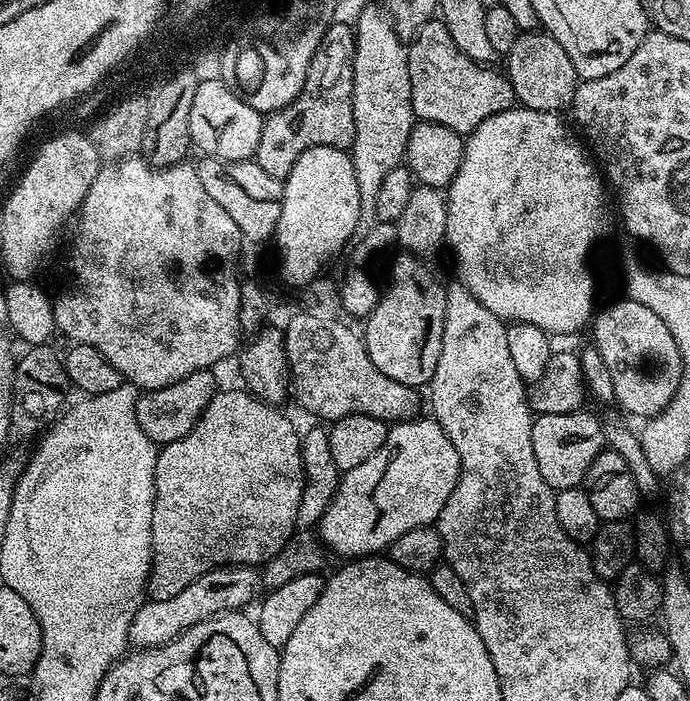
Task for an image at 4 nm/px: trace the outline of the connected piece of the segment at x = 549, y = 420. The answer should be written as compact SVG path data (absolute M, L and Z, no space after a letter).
M588 411L546 414L536 416L532 421L530 442L534 442L534 459L538 461L538 471L541 472L542 478L546 478L553 490L581 487L594 458L598 458L598 454L605 451L601 417L598 418Z

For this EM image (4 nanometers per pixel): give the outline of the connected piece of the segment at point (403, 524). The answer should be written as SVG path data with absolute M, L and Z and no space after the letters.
M424 419L393 423L380 449L366 458L366 462L341 475L334 498L318 525L319 539L329 553L348 556L344 558L368 558L383 553L394 542L394 538L402 538L406 530L426 528L439 521L442 506L446 506L446 498L450 498L460 477L460 459L454 450L454 442L446 438L442 426L435 419Z

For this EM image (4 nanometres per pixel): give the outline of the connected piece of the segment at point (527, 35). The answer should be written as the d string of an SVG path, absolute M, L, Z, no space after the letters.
M543 30L521 32L514 46L510 46L506 60L508 60L508 68L506 67L508 81L512 84L517 101L523 107L557 114L571 109L578 83L576 67L574 62L570 62L570 54L566 54L562 46L558 46L554 37Z

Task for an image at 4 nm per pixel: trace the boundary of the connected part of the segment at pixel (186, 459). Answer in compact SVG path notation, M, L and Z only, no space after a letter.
M247 390L240 392L217 391L206 410L200 416L195 426L182 438L163 445L156 454L156 497L154 498L154 514L152 515L152 571L148 573L146 592L153 600L174 598L181 590L186 590L194 578L206 574L211 568L221 566L260 566L271 556L276 556L278 550L294 534L298 502L302 502L302 486L304 485L304 467L300 457L301 433L280 413L279 407L263 404Z

